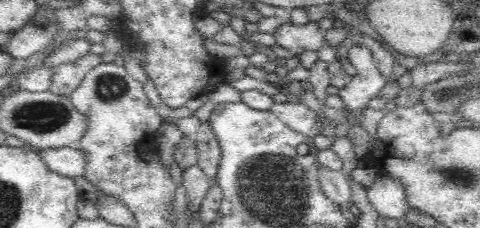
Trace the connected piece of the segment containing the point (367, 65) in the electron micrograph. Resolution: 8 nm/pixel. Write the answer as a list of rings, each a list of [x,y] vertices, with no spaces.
[[[354,46],[348,57],[357,74],[352,76],[350,83],[339,89],[338,95],[345,101],[348,110],[365,109],[370,97],[380,94],[390,78],[382,75],[375,66],[368,48]]]

